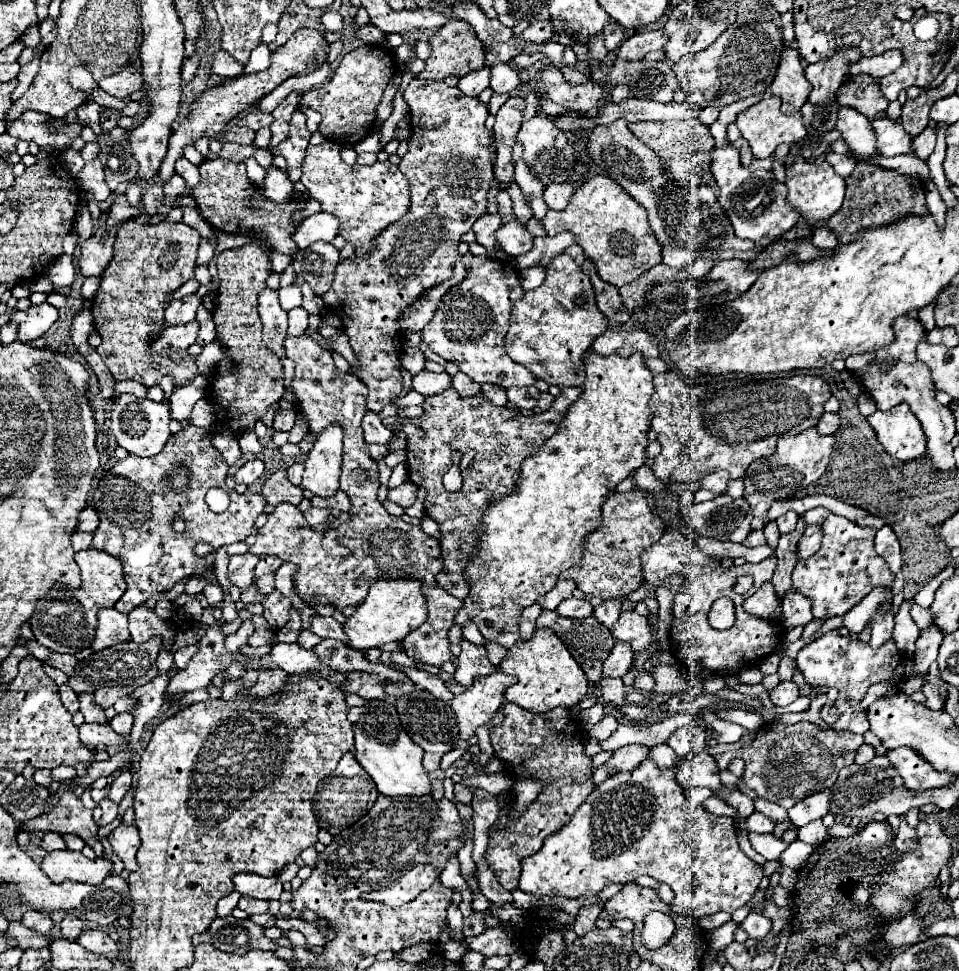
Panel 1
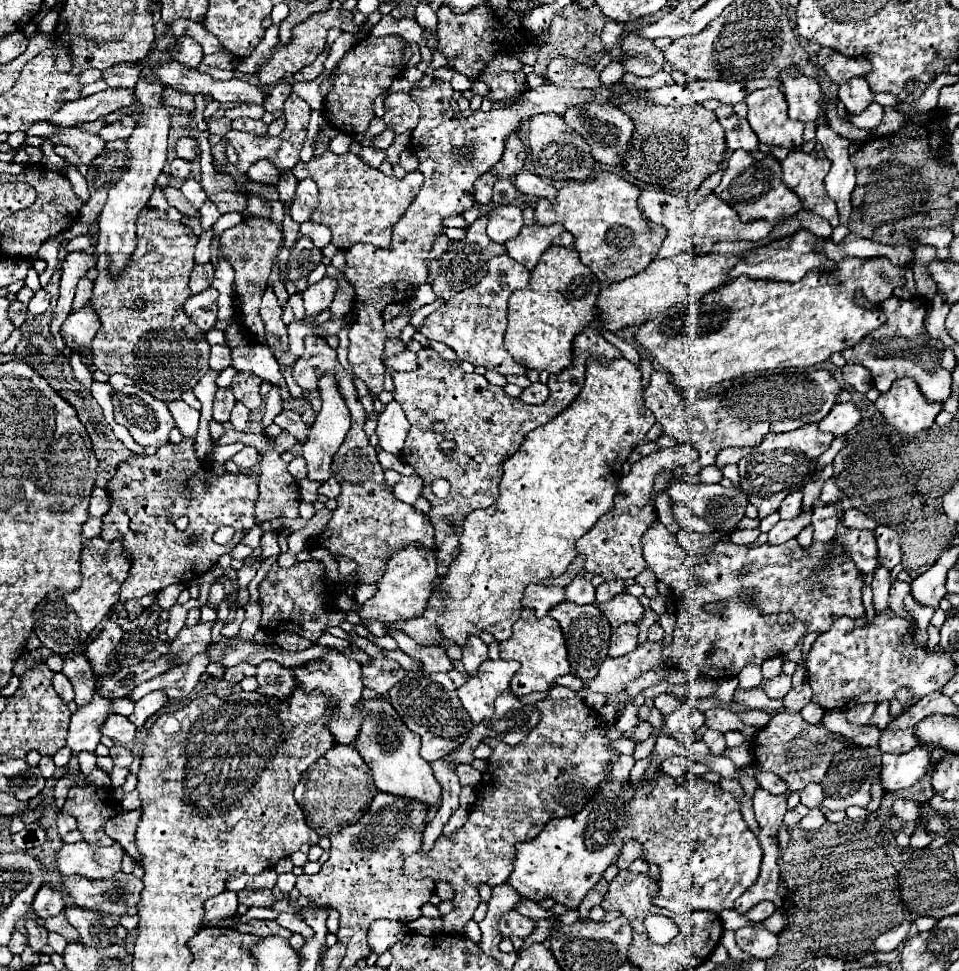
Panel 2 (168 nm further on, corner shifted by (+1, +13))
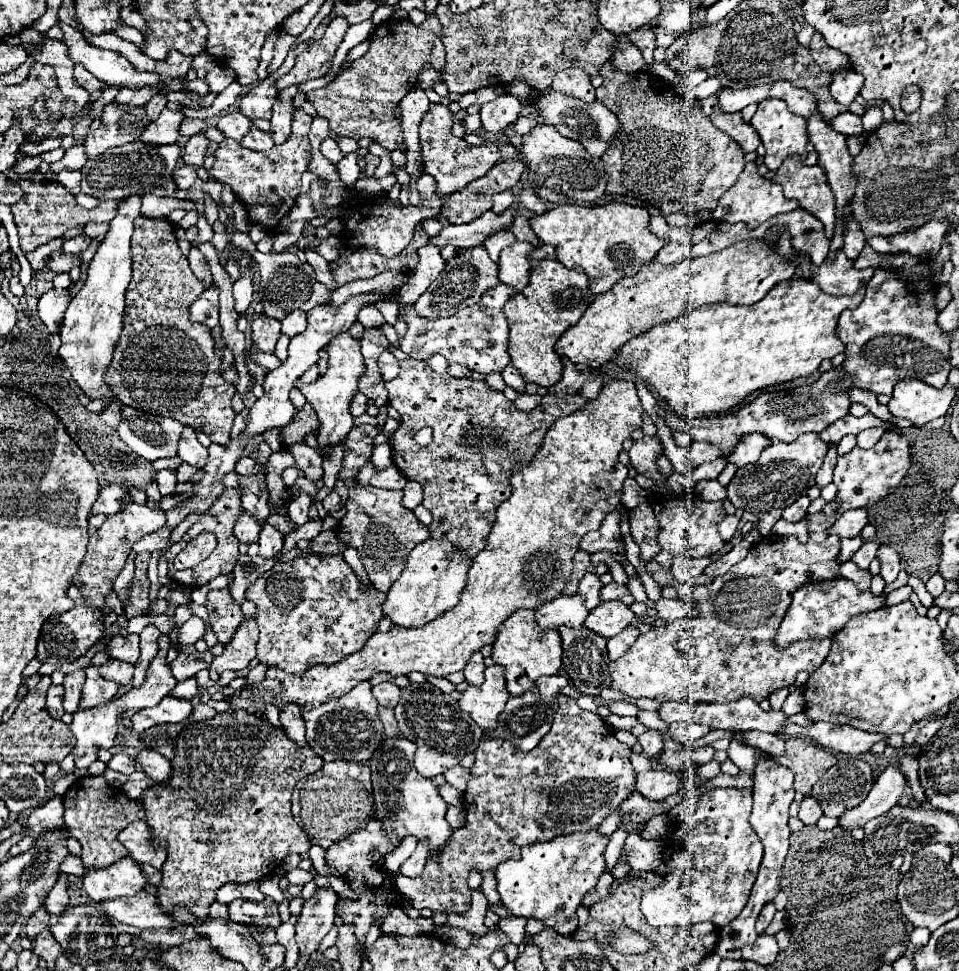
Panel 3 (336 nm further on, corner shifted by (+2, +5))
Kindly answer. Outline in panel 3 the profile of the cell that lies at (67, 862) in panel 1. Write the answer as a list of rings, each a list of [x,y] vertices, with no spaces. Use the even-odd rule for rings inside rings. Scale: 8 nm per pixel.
[[[130,856],[120,858],[100,870],[86,868],[82,876],[82,888],[94,902],[134,896],[144,888],[144,884],[146,876]]]

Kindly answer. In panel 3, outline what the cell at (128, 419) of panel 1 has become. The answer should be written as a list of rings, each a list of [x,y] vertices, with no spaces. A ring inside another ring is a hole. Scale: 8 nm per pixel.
[[[122,406],[122,418],[116,428],[118,436],[142,458],[154,462],[158,458],[176,456],[182,424],[174,418],[146,414],[138,408]]]

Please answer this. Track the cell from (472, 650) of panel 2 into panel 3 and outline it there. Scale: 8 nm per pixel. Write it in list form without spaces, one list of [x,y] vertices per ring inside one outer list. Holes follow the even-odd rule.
[[[474,652],[474,654],[470,656],[466,668],[464,668],[466,682],[468,682],[470,686],[482,684],[482,682],[484,682],[484,670],[486,670],[486,666],[484,666],[484,656],[482,656],[480,652]]]

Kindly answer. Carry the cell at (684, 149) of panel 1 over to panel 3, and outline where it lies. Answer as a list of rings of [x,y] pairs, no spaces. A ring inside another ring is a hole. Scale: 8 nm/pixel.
[[[606,62],[600,70],[600,76],[604,78],[604,82],[600,88],[596,88],[596,100],[610,108],[620,120],[620,132],[614,136],[614,140],[602,156],[604,170],[608,174],[606,192],[648,202],[650,206],[660,208],[662,214],[694,214],[700,208],[712,210],[718,198],[734,184],[734,180],[746,164],[740,146],[728,134],[720,132],[708,116],[704,116],[700,100],[680,94],[676,86],[666,84],[654,74],[622,74]]]

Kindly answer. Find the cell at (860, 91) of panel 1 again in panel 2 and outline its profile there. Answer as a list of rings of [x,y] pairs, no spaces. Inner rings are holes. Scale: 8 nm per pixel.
[[[825,46],[817,52],[817,62],[835,84],[847,82],[853,76],[865,76],[871,70],[871,64],[867,60],[849,58],[845,54],[839,54],[837,50],[831,50]]]

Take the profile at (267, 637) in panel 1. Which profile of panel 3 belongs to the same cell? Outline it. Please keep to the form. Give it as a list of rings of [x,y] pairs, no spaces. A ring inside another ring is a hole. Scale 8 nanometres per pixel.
[[[242,622],[236,628],[234,638],[226,644],[224,652],[216,656],[210,664],[210,670],[222,674],[226,670],[244,670],[256,658],[256,642],[258,642],[258,626],[256,622]]]

